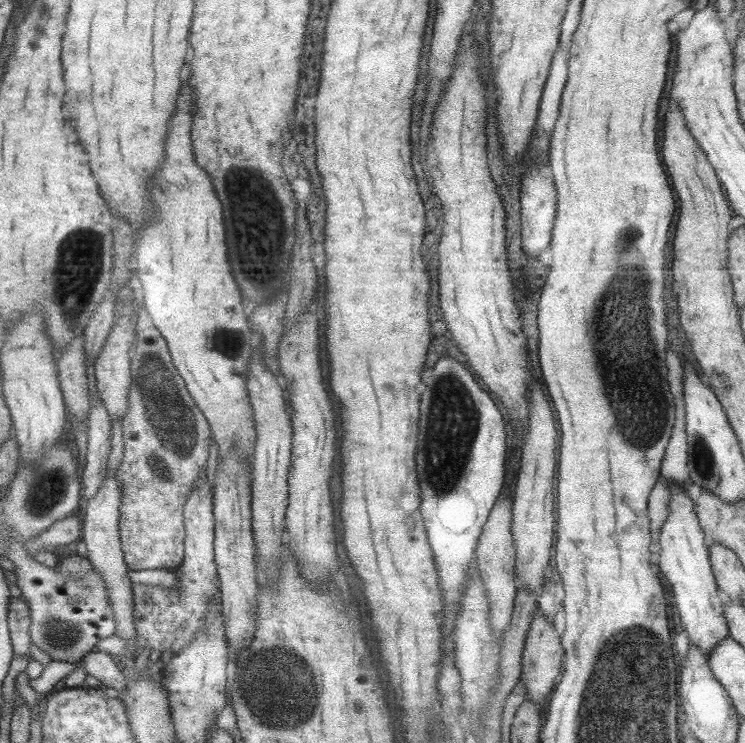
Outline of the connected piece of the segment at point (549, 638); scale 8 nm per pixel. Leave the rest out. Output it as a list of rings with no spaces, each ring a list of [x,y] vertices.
[[[544,614],[542,616],[534,616],[531,626],[527,632],[523,655],[521,678],[526,686],[526,696],[530,698],[536,706],[544,706],[548,702],[548,696],[552,694],[552,686],[554,686],[554,678],[560,672],[560,640],[558,634],[554,632],[554,626],[550,626],[550,622]]]

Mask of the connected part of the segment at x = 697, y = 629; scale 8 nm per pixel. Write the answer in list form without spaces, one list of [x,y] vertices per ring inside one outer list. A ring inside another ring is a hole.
[[[680,484],[671,489],[668,507],[670,514],[662,524],[659,538],[660,569],[672,587],[669,595],[673,597],[678,608],[682,628],[688,634],[690,643],[709,656],[712,648],[716,648],[720,640],[729,636],[728,621],[724,617],[725,602],[712,572],[709,548],[706,544],[709,539],[702,532],[694,502]]]

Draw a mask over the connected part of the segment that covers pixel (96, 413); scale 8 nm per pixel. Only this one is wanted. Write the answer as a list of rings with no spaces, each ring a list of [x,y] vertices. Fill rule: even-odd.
[[[102,395],[91,397],[92,416],[89,421],[88,462],[84,465],[84,496],[90,502],[108,478],[108,462],[112,456],[112,436],[114,436],[114,418],[102,399]]]

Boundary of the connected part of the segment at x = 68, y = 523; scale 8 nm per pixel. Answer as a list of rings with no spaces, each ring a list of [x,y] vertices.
[[[70,516],[66,520],[60,520],[37,536],[33,542],[28,542],[26,548],[33,557],[44,552],[48,546],[56,546],[58,549],[64,548],[65,545],[72,547],[82,540],[85,533],[84,524],[85,521],[82,522],[80,516]]]

